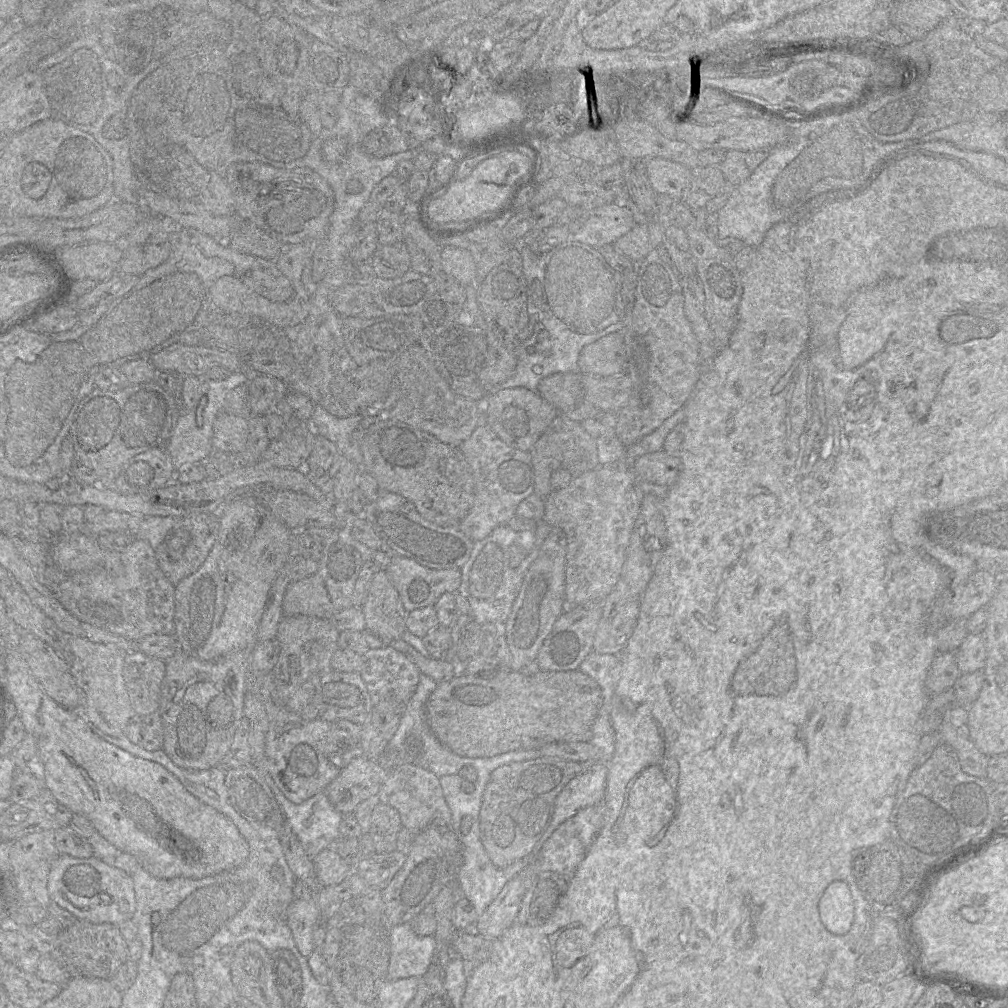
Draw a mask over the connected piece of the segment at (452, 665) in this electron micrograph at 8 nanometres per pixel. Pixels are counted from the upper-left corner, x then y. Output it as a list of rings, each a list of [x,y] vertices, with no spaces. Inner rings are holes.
[[[401,638],[385,643],[385,645],[390,645],[397,651],[403,653],[418,667],[421,674],[427,675],[437,683],[449,681],[457,674],[465,674],[464,664],[455,663],[453,660],[445,658],[435,659],[424,657]]]

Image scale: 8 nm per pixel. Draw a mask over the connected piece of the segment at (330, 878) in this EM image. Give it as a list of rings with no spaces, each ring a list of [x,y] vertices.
[[[327,847],[312,859],[318,882],[323,886],[335,885],[343,881],[354,866],[347,864],[334,847]]]

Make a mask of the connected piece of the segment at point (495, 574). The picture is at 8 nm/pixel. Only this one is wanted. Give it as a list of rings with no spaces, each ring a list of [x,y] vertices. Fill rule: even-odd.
[[[507,525],[495,528],[486,538],[475,541],[469,560],[461,568],[461,583],[457,593],[465,598],[475,596],[479,599],[490,598],[505,574],[513,575],[517,566],[510,566],[510,546],[517,545],[525,551],[525,558],[535,549],[536,529],[516,531]],[[472,595],[472,596],[471,596]]]

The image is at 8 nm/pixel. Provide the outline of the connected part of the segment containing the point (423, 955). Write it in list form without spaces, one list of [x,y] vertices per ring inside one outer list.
[[[409,922],[390,929],[390,961],[386,979],[390,981],[424,975],[436,947],[434,936],[419,936]]]

